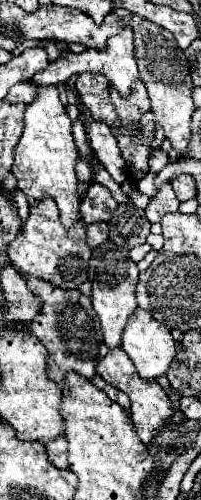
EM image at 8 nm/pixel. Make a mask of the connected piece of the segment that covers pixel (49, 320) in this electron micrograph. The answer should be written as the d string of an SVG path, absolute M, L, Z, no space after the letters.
M21 274L21 276L27 282L27 288L41 300L41 312L29 322L27 328L33 336L41 340L41 344L49 352L47 376L59 386L63 386L63 378L69 370L85 378L93 378L97 360L101 360L109 348L103 342L101 324L91 306L91 298L81 294L79 290L63 290L63 288L51 286L43 278L35 278L29 274Z

